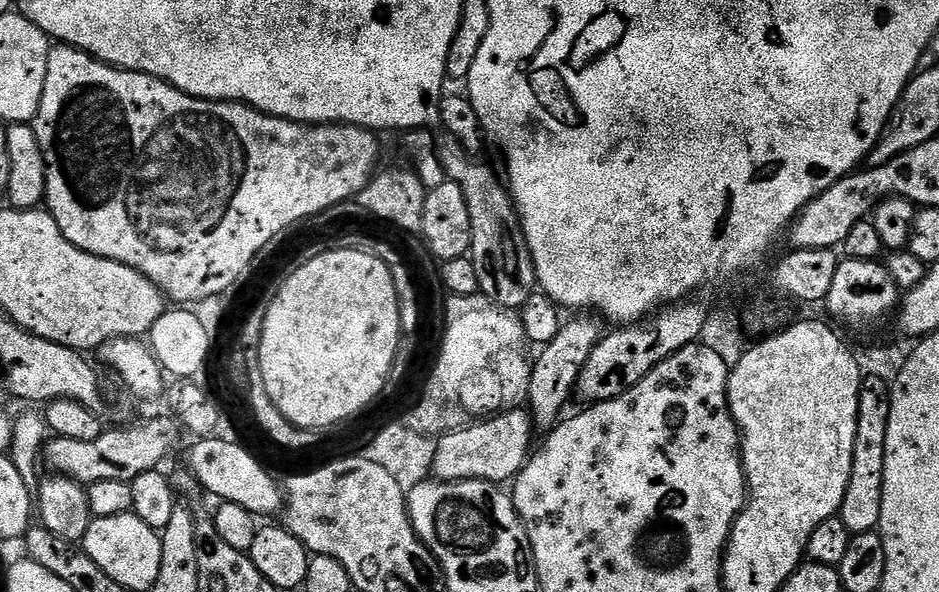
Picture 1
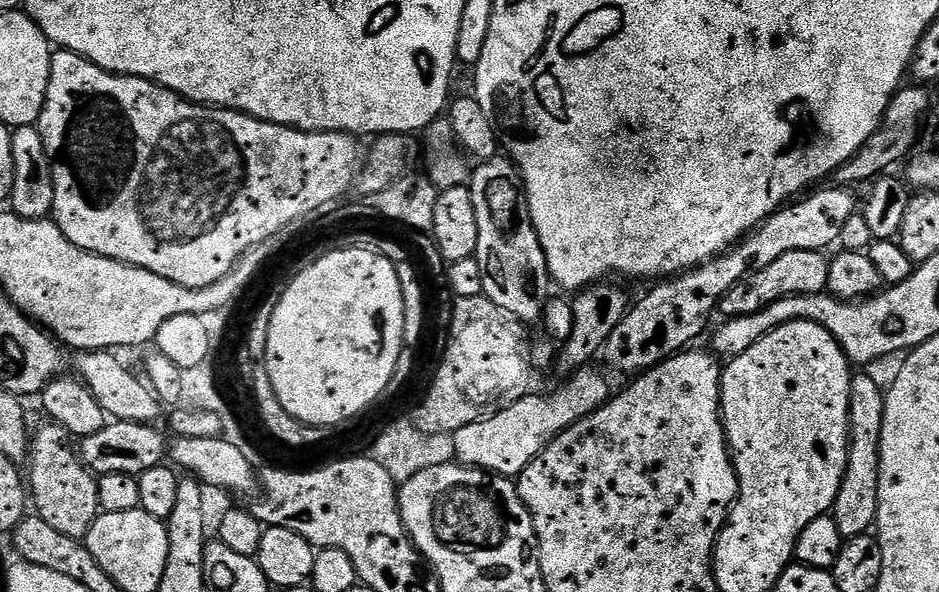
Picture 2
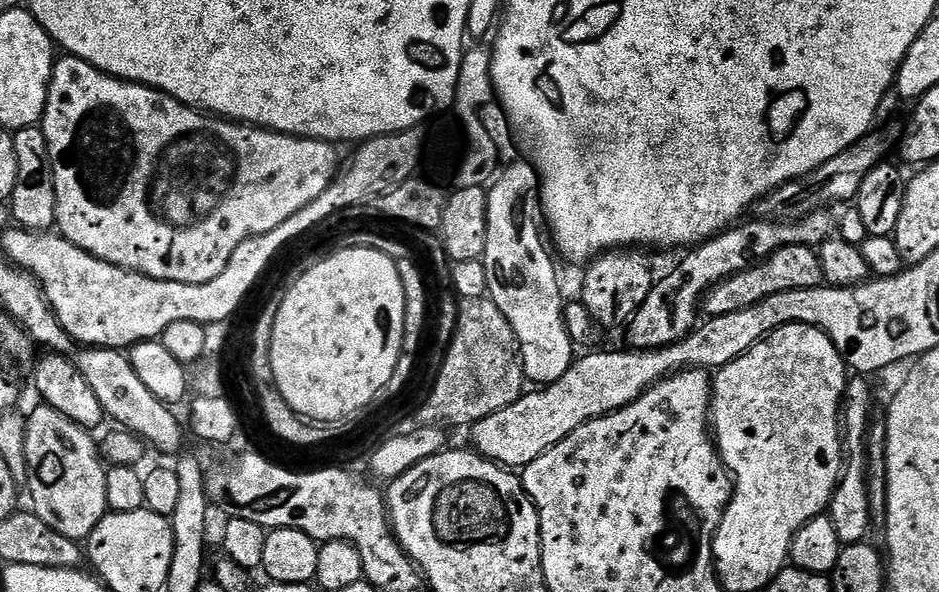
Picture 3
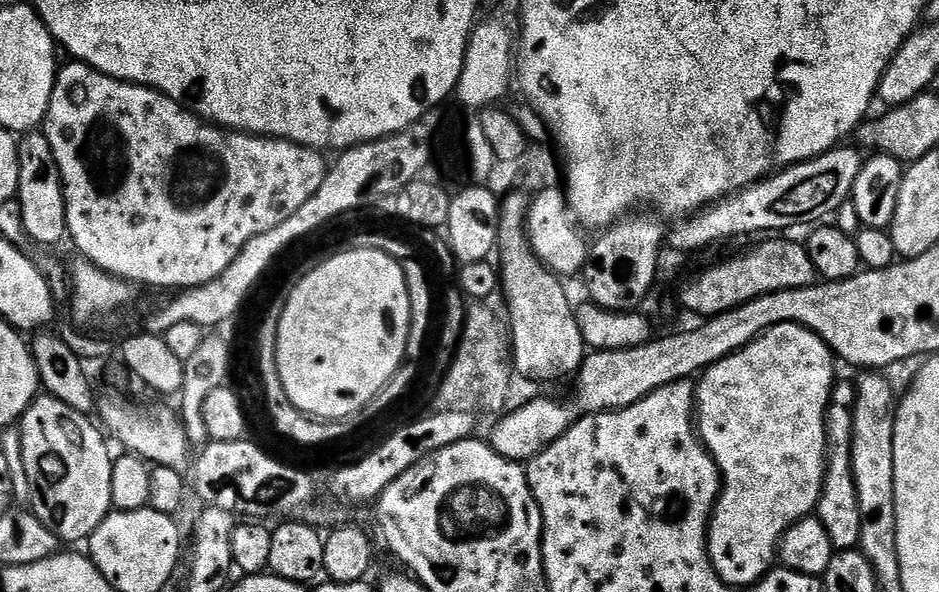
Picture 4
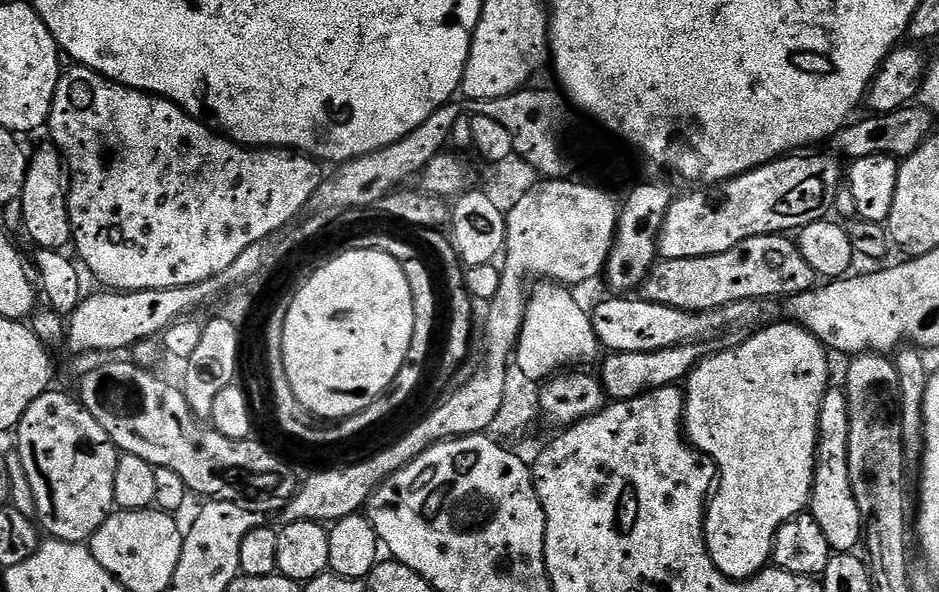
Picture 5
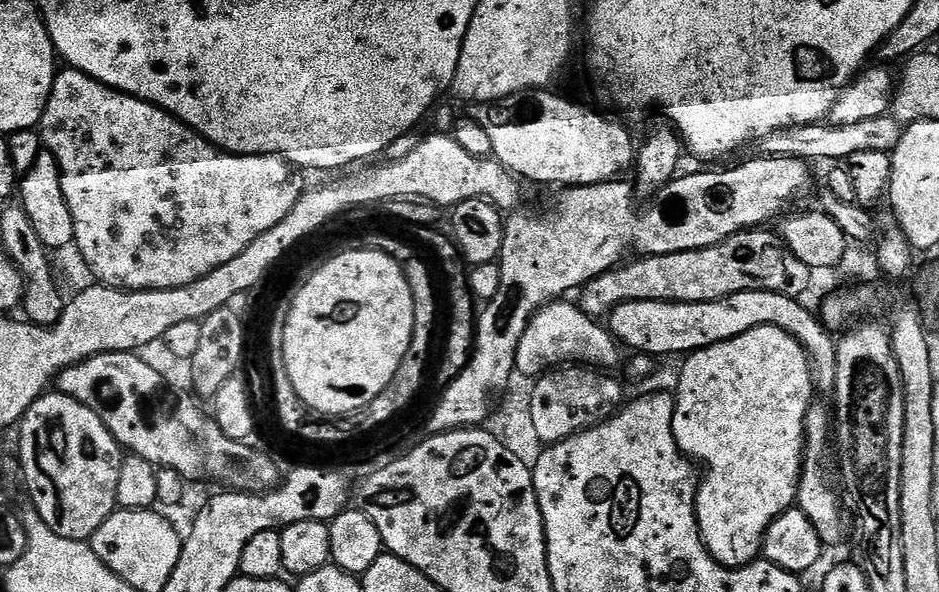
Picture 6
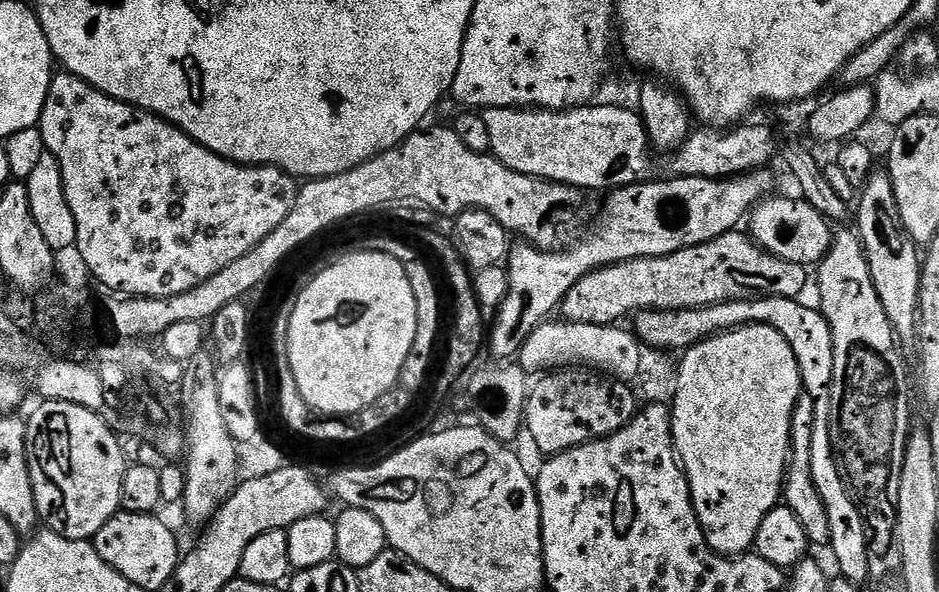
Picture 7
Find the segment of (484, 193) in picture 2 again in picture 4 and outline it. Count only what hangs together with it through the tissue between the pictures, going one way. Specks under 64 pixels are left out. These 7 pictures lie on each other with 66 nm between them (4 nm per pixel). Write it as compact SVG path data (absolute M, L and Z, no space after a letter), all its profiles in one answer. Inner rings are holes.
M515 190L501 201L497 240L498 282L508 304L514 368L528 380L560 380L579 372L586 345L564 283L534 254L527 234L529 197Z

